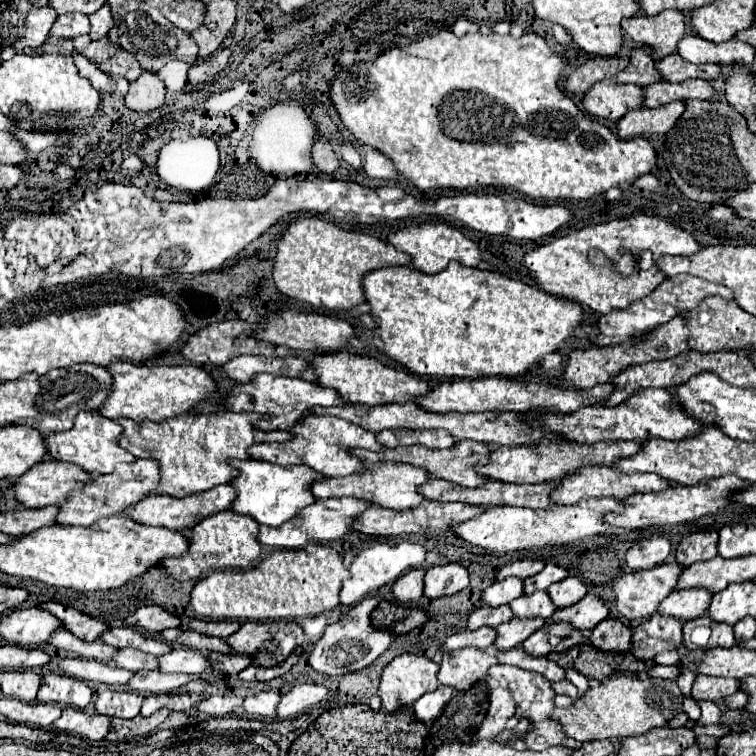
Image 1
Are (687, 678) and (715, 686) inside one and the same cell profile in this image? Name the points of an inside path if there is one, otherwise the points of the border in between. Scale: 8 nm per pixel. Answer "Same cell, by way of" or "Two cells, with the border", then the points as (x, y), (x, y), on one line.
Two cells, with the border (693, 699), (691, 690), (698, 673)

